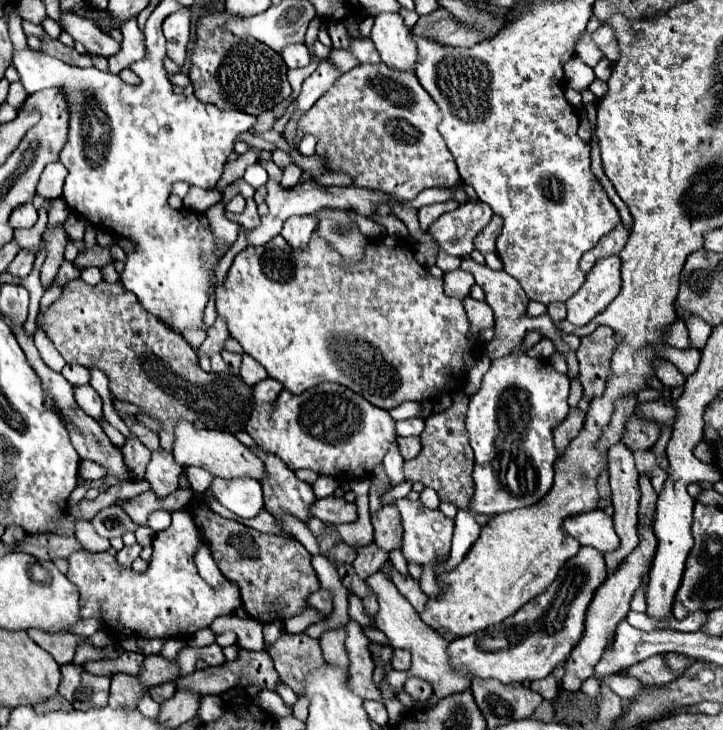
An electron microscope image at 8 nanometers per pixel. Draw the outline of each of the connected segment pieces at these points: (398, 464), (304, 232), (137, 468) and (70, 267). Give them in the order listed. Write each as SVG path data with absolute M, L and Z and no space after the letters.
M392 448L386 458L384 458L384 470L386 470L386 476L390 478L390 484L392 486L398 486L404 482L404 460L398 452L398 448Z
M310 214L310 216L290 216L284 222L282 228L282 236L288 240L288 244L292 248L304 248L312 236L312 232L318 226L318 216Z
M130 434L130 438L126 438L122 454L124 454L126 466L138 476L138 480L142 480L144 472L146 472L146 464L150 460L150 450L140 442L138 436Z
M64 260L62 262L62 266L60 266L60 272L58 272L58 276L56 276L56 284L60 284L60 286L64 286L66 282L70 282L70 280L74 280L74 278L78 278L80 276L80 268L74 264L74 262L68 262L68 260Z

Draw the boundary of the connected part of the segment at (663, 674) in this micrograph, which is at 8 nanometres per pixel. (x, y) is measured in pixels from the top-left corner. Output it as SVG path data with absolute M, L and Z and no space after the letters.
M650 656L638 664L634 664L630 670L630 676L642 680L644 686L652 686L652 684L668 684L672 680L676 680L678 676L670 670L670 666L666 664L664 656Z

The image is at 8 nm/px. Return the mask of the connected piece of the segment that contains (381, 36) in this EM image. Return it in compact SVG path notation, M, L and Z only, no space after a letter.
M380 12L378 16L374 16L370 38L376 44L380 58L388 68L414 70L416 48L400 14Z

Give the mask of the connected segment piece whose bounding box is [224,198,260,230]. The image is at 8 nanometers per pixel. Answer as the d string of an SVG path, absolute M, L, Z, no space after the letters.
M248 198L248 200L246 200L246 206L242 214L232 214L232 212L228 212L226 209L224 214L226 214L229 220L238 222L240 226L244 226L246 230L256 228L258 222L260 222L260 216L258 216L258 212L256 212L256 202L254 202L254 198Z

